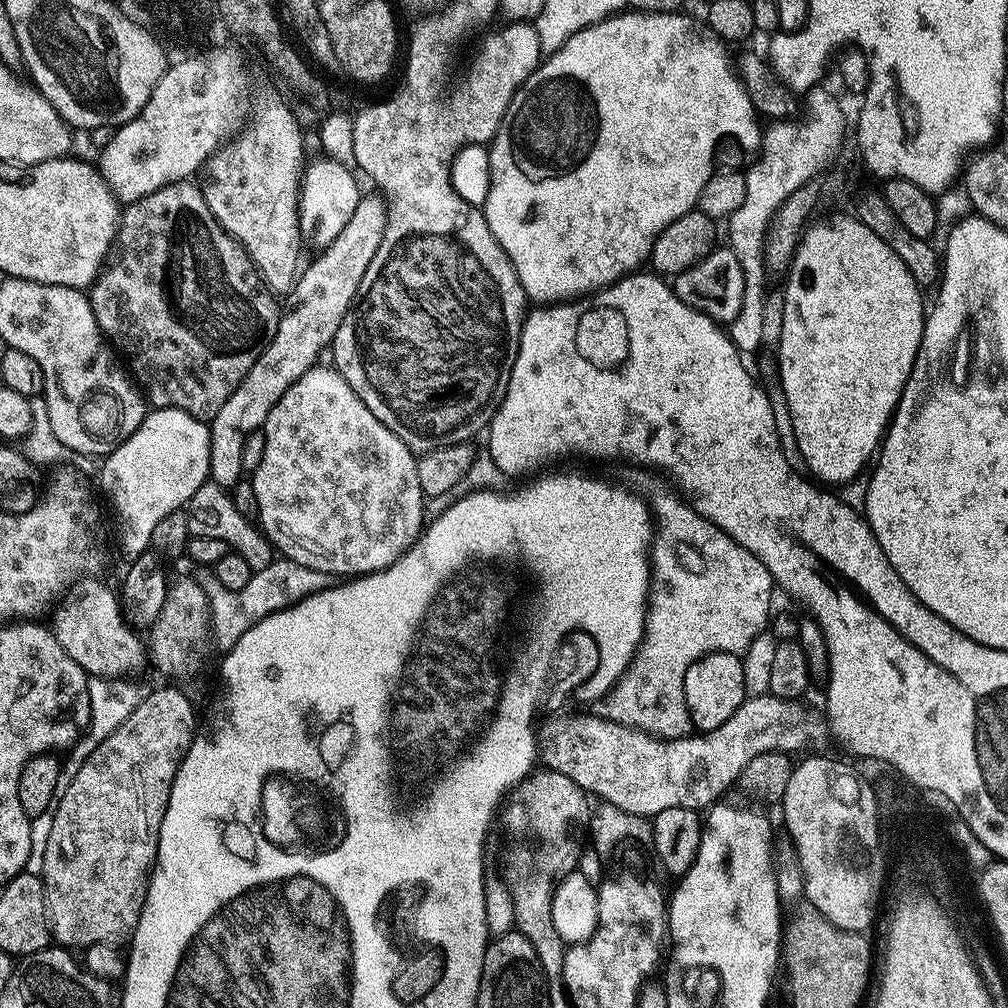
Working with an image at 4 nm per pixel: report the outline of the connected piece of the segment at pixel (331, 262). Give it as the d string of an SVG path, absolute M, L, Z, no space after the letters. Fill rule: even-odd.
M361 195L358 206L346 223L342 232L334 238L328 248L319 253L317 260L308 269L299 273L298 279L290 293L290 299L296 305L280 317L280 325L274 338L262 350L258 362L250 366L246 378L226 398L226 406L218 410L218 414L210 421L209 434L210 479L218 486L231 490L245 475L242 466L242 450L244 441L251 432L263 429L270 410L306 374L317 367L320 355L325 355L331 345L334 334L338 334L338 326L342 326L342 318L346 318L352 301L356 299L356 291L362 282L362 274L366 274L366 266L370 266L370 258L378 254L378 246L382 242L382 234L388 221L388 205L385 197Z

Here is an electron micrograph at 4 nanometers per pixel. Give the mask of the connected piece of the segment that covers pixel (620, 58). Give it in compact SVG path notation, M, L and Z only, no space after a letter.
M625 10L617 15L609 16L608 19L598 22L586 30L578 30L578 34L574 34L574 38L567 40L557 52L551 53L538 68L533 70L533 73L526 78L524 84L516 89L516 92L513 94L512 101L510 101L505 116L502 118L500 129L491 140L490 147L488 148L488 177L490 178L490 186L486 194L486 202L482 205L482 211L486 222L490 226L490 230L494 234L494 238L498 242L498 246L502 246L502 250L510 258L510 262L514 266L514 270L520 279L520 284L524 287L525 297L527 297L529 301L536 300L532 302L540 306L572 302L577 298L584 298L589 294L595 294L599 292L600 289L608 287L609 284L614 284L617 280L623 280L625 276L635 273L637 269L643 265L640 263L642 263L643 260L645 263L645 261L651 257L652 247L658 238L658 234L662 234L662 230L666 230L666 226L670 226L670 222L682 218L686 213L693 211L693 209L699 205L702 186L706 186L706 182L711 178L714 171L714 165L712 165L712 163L716 160L716 147L719 146L720 139L722 139L723 136L729 136L730 139L736 140L738 147L745 148L748 152L755 153L757 149L759 149L762 139L762 120L756 108L750 102L748 92L744 89L744 82L740 79L737 69L734 67L734 60L728 57L728 52L730 52L729 45L725 44L723 40L718 39L717 36L709 30L707 23L700 21L699 24L698 21L691 20L690 17L683 16L682 13L683 11L680 10L675 12Z

